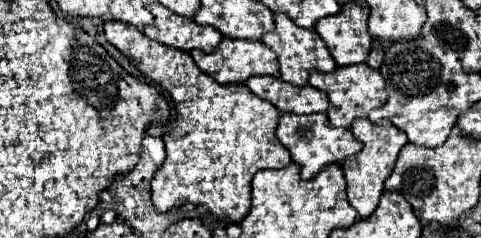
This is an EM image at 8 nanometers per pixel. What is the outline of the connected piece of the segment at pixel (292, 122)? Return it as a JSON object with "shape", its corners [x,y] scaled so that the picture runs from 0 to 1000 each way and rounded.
{"shape":[[[680,466],[644,483],[609,483],[609,475],[584,483],[580,534],[576,534],[576,584],[605,643],[609,685],[626,702],[630,761],[655,744],[672,702],[680,702],[688,685],[713,685],[721,660],[742,651],[751,626],[746,592],[734,584],[726,542],[699,538],[684,521]]]}

